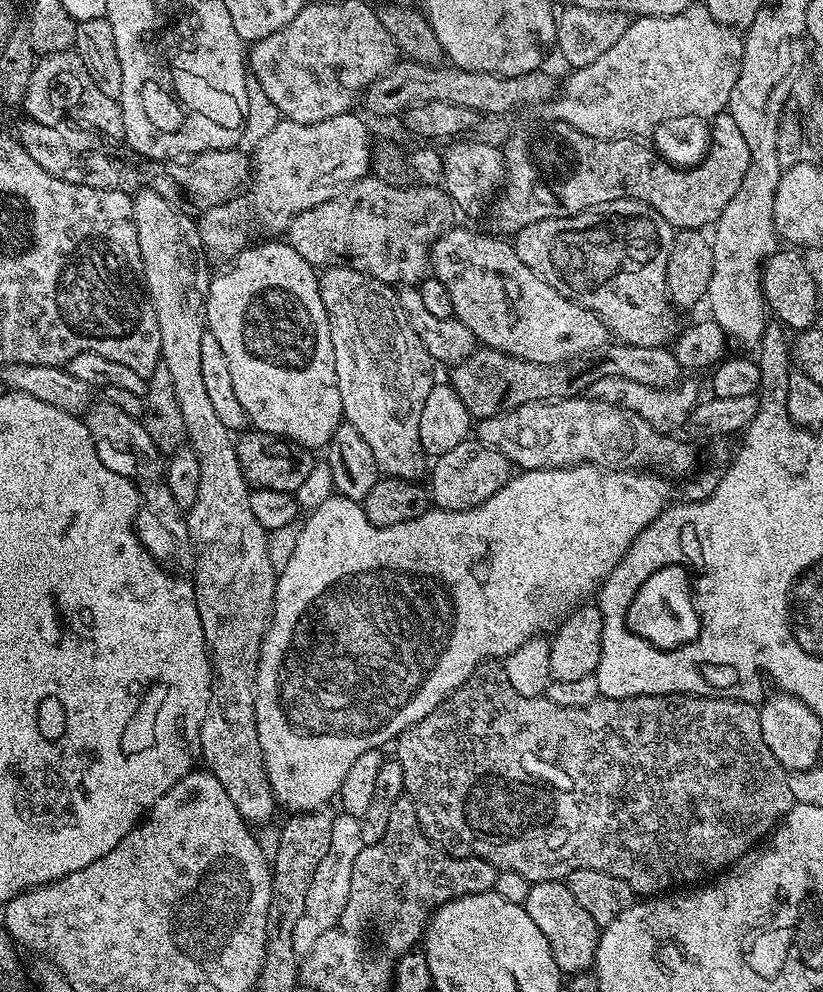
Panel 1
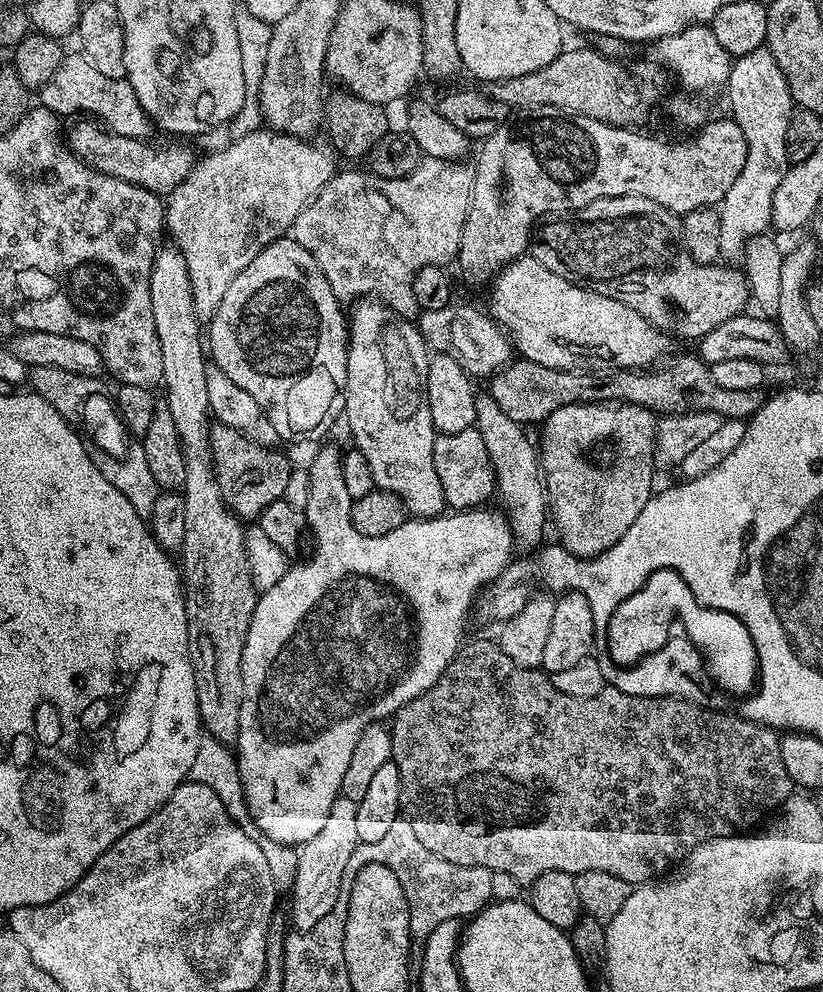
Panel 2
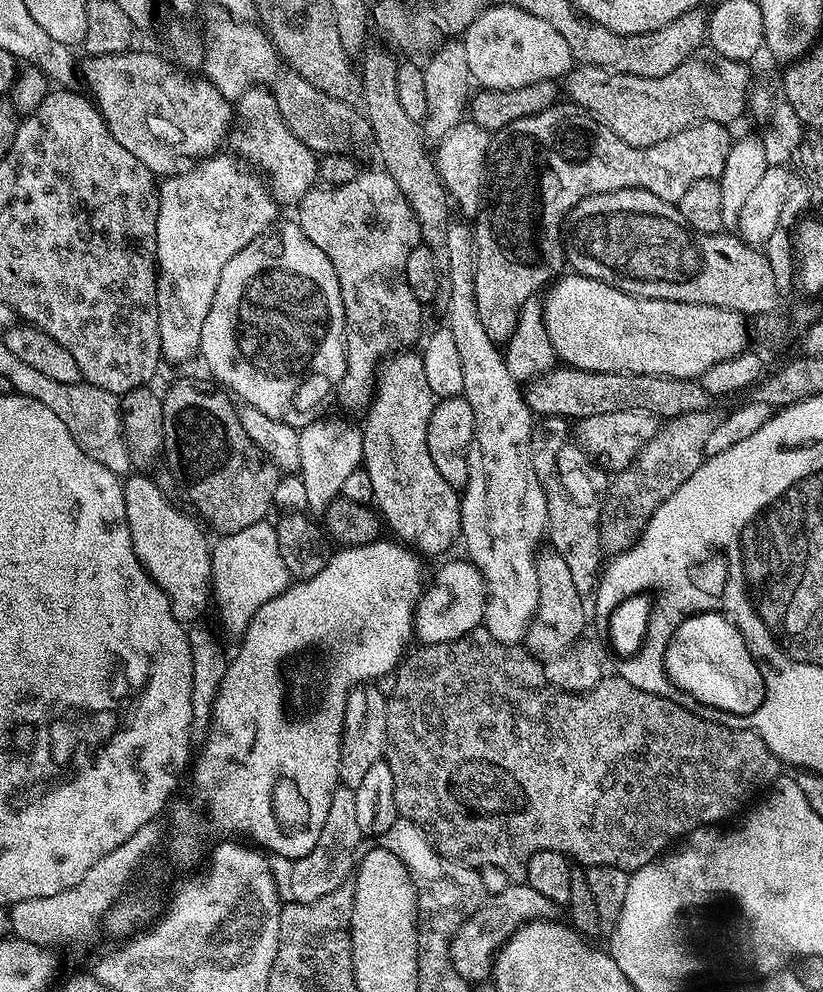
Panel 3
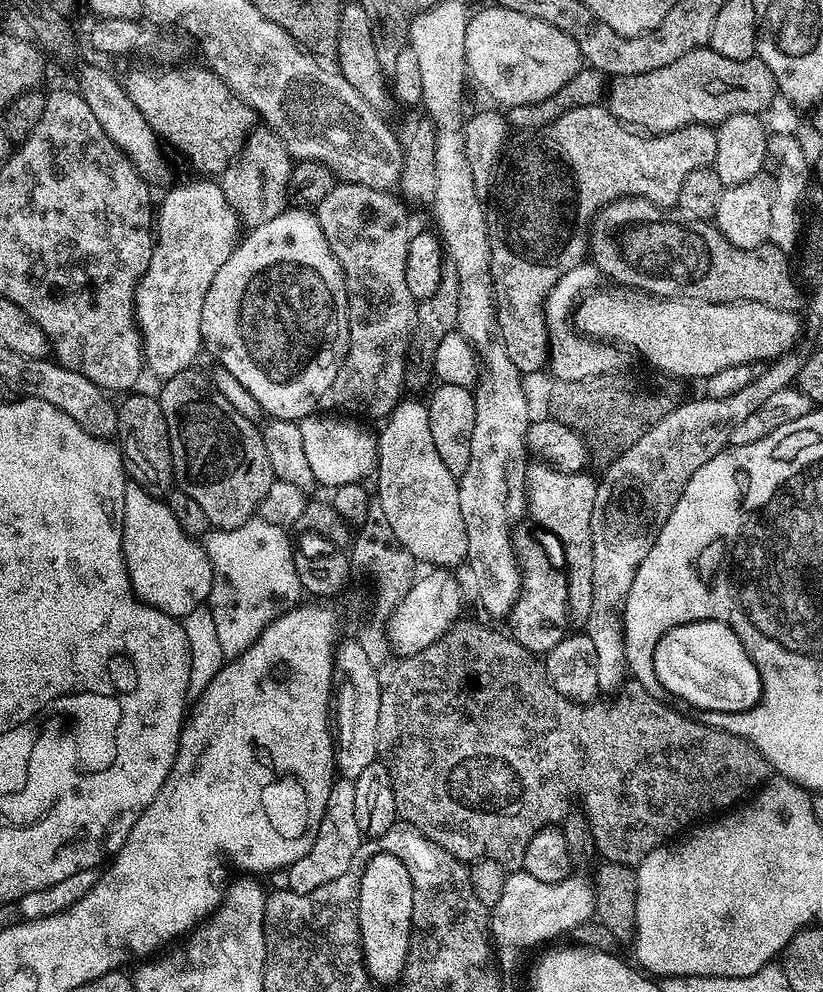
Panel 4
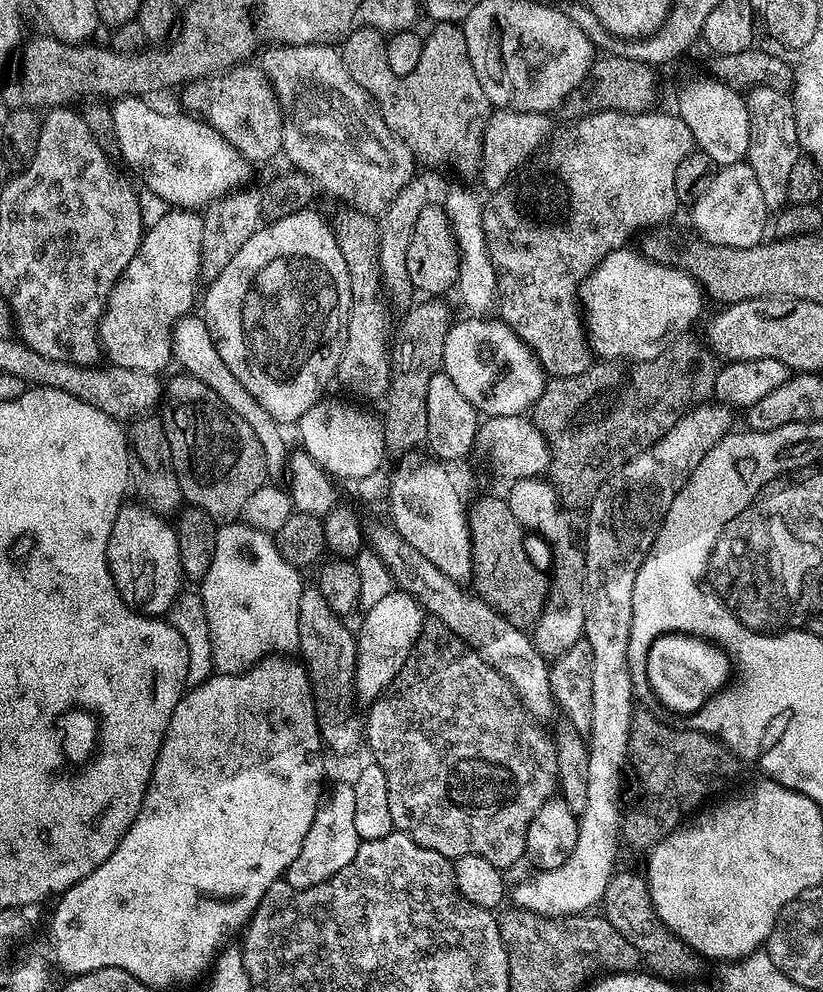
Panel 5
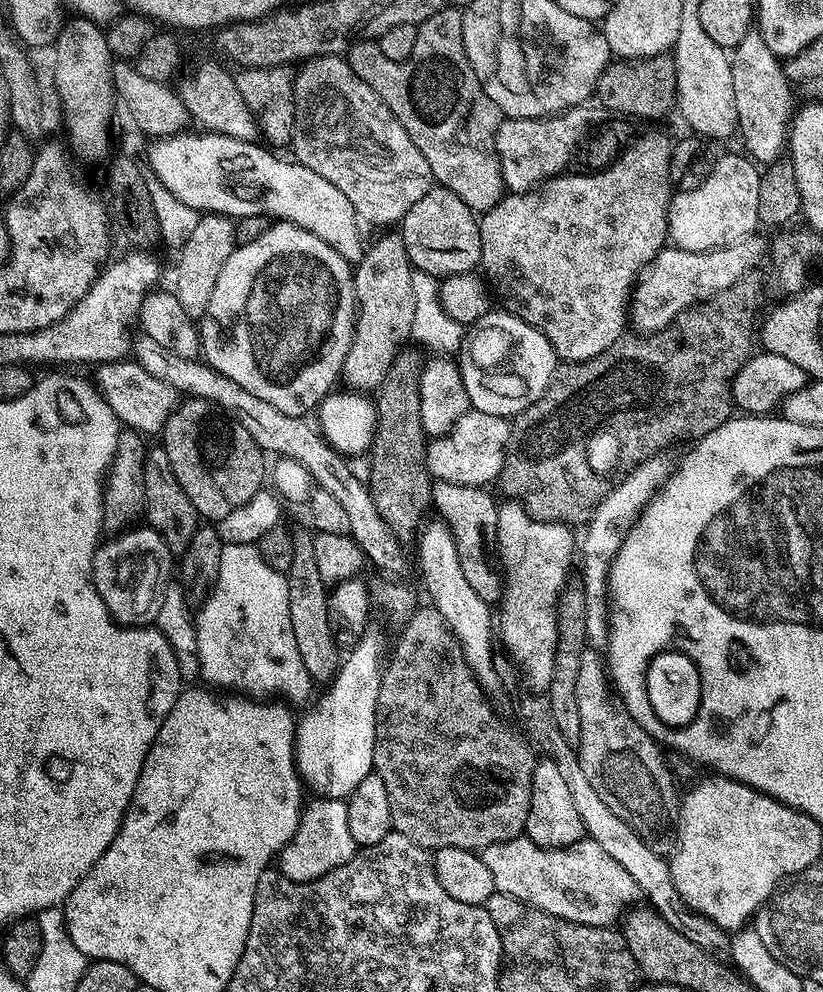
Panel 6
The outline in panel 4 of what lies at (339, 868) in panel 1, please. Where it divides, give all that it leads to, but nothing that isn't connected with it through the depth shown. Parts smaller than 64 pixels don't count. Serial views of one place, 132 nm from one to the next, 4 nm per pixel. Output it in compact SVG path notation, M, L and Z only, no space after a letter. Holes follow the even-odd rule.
M337 779L330 790L330 798L326 798L326 810L320 823L318 834L314 838L314 846L298 862L286 869L288 876L287 891L298 894L310 894L310 890L318 890L318 886L326 886L346 874L352 867L352 859L358 850L362 837L358 830L358 821L354 818L354 786L355 780Z

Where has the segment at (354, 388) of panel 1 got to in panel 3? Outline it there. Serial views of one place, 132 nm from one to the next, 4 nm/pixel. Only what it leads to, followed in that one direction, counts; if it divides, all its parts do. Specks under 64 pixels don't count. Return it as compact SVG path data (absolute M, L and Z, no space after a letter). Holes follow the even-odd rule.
M405 350L385 360L376 379L376 397L363 417L362 466L370 474L374 504L383 523L387 527L389 524L405 545L413 546L425 557L443 557L443 552L461 539L461 493L438 474L430 458L430 446L426 446L426 426L430 426L433 407L434 397L419 351Z

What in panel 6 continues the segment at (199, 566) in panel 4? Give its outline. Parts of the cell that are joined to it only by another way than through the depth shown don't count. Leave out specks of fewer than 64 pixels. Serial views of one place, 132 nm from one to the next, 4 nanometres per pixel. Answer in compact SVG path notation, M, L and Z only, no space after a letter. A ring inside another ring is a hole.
M136 527L105 539L97 547L92 559L92 581L117 624L148 626L155 621L164 587L170 583L168 575L174 572L174 556L155 530Z

